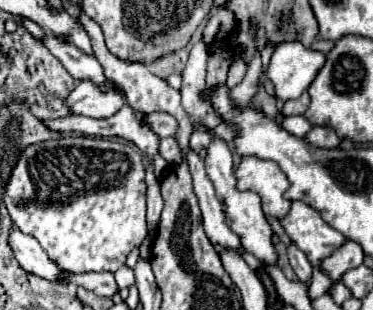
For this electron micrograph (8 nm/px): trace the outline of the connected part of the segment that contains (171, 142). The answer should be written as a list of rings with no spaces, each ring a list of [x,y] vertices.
[[[174,137],[161,139],[159,152],[161,156],[170,164],[178,164],[182,162],[181,151]]]

